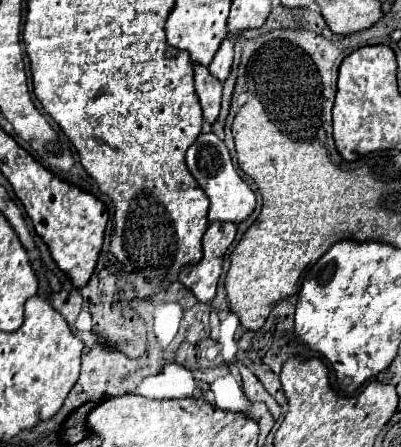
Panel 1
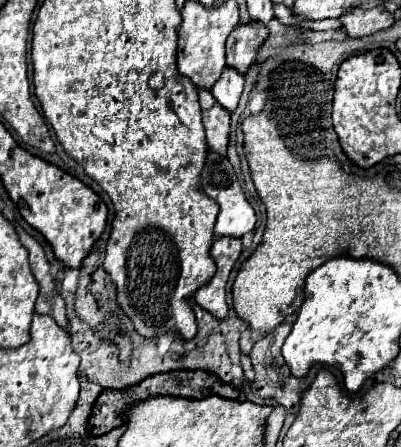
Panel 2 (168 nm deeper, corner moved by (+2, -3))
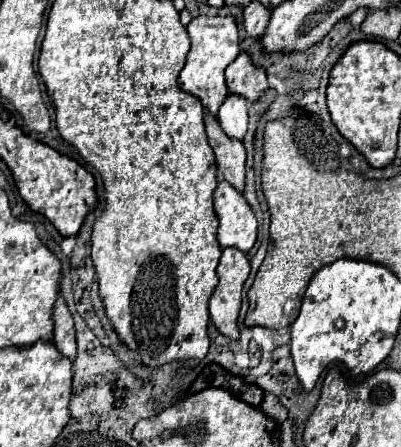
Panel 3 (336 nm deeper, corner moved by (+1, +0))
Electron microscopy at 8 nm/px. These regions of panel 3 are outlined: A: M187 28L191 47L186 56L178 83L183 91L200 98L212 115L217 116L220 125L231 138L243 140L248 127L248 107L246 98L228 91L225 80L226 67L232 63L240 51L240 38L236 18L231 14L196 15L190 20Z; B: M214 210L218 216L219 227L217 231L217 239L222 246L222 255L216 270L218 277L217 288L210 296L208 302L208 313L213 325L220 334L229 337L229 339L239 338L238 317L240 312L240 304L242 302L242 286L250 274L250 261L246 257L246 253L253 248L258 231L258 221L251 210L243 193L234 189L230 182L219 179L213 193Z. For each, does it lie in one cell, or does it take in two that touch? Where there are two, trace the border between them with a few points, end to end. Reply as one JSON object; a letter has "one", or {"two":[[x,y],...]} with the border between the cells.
{"A":{"two":[[228,91],[218,106],[217,115]]},"B":{"two":[[222,249],[227,245],[234,245],[245,253]]}}

